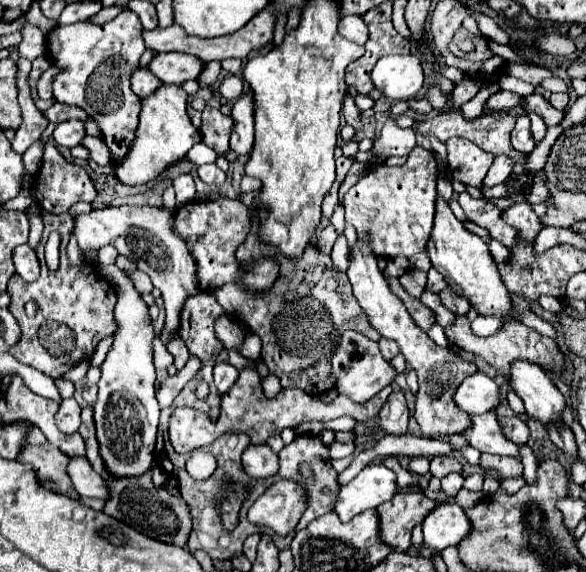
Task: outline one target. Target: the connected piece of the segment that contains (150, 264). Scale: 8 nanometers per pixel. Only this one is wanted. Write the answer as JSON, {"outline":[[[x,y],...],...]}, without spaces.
{"outline":[[[107,206],[97,208],[87,214],[77,214],[73,218],[75,226],[71,236],[75,236],[79,248],[83,252],[87,250],[99,250],[107,244],[115,246],[119,254],[133,258],[133,262],[139,266],[139,270],[145,270],[149,274],[155,288],[161,290],[165,300],[165,326],[161,334],[157,336],[163,346],[169,346],[169,342],[175,338],[175,332],[179,330],[179,312],[189,294],[197,294],[199,286],[193,278],[193,258],[189,258],[189,250],[185,250],[185,242],[175,238],[173,234],[173,212],[165,208],[153,208],[153,206]]]}

